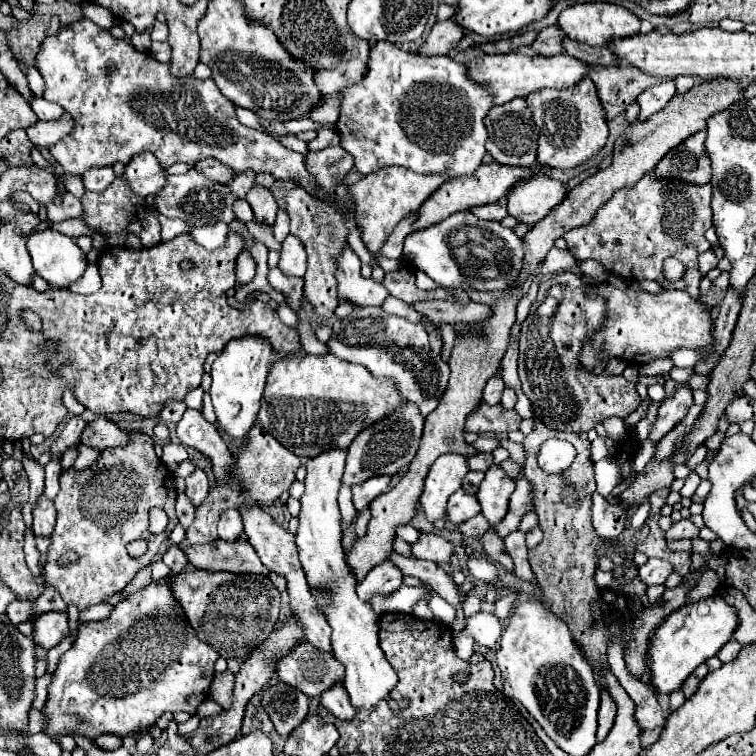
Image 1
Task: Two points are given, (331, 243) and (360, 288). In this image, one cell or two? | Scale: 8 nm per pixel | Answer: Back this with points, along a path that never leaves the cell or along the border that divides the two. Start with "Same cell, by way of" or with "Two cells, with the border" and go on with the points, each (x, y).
Two cells, with the border (339, 299), (337, 292), (338, 283), (336, 278), (337, 258), (339, 256), (339, 253), (342, 253), (342, 250), (345, 248), (347, 244)

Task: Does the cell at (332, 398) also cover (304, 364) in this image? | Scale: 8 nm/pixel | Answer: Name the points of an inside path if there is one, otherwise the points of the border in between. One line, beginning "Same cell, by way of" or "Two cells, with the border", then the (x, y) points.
Same cell, by way of (325, 380)

